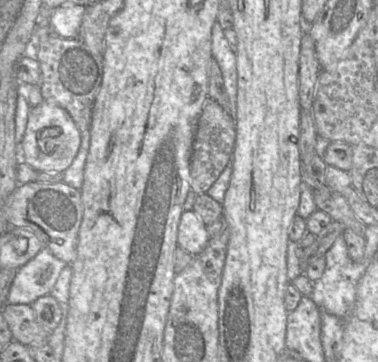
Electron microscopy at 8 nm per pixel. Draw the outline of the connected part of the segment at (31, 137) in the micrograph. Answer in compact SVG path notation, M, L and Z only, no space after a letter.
M43 101L29 114L26 131L21 142L24 161L36 171L64 172L72 163L81 144L81 132L70 114L55 104Z

